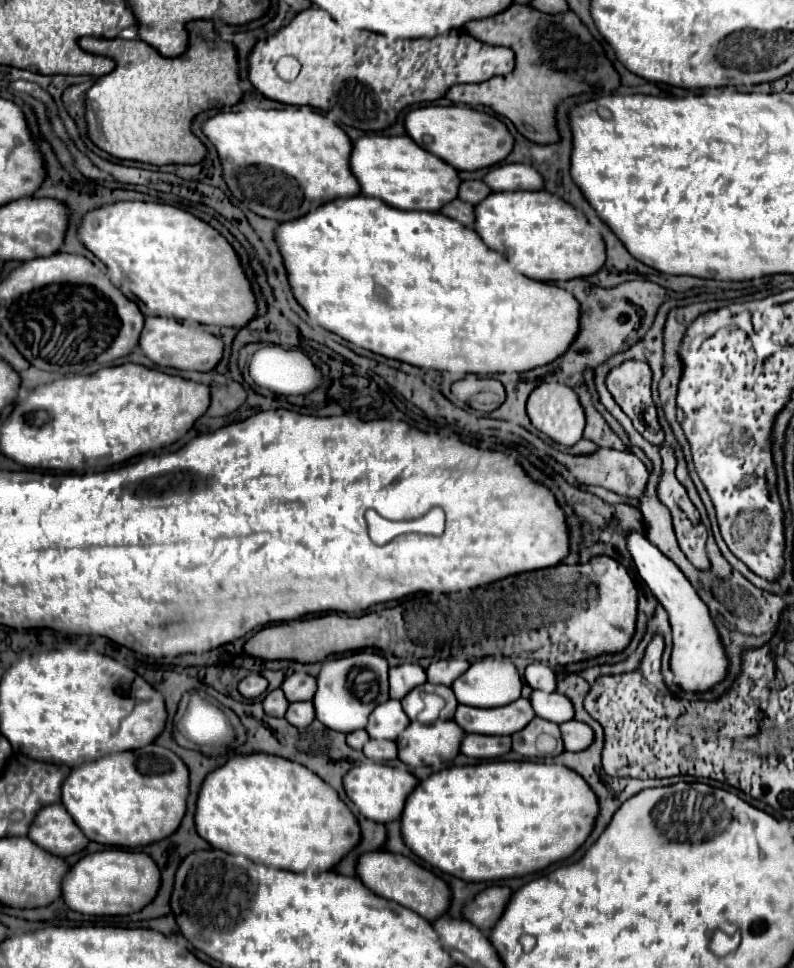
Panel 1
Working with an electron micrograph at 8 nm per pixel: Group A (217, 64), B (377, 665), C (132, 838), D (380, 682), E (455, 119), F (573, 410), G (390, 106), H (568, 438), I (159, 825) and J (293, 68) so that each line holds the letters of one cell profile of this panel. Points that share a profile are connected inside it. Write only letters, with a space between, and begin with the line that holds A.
A
B D
C I
E
F H
G
J

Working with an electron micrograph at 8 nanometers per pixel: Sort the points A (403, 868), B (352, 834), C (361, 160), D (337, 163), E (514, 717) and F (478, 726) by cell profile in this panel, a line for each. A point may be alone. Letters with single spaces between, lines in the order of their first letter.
A
B
C
D
E F

